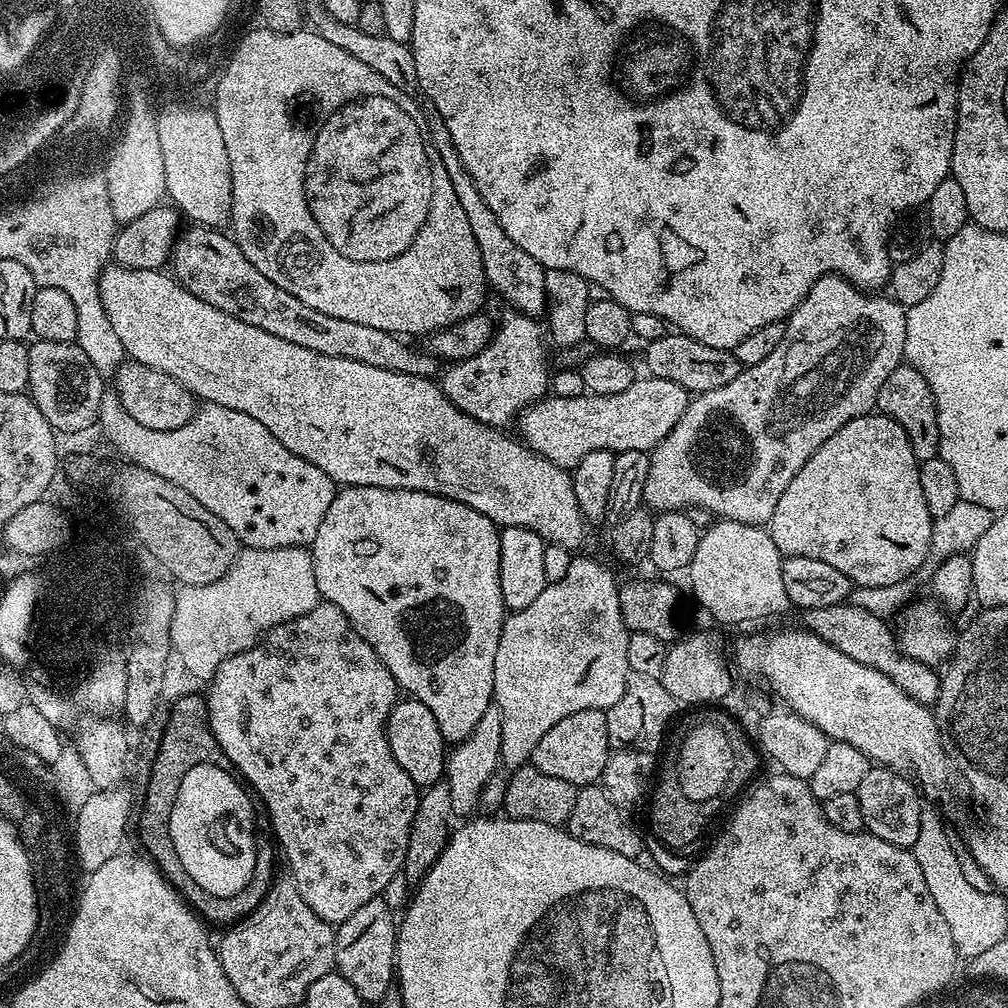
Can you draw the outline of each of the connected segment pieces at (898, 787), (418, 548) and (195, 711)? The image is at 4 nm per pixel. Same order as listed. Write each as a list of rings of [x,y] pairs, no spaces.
[[[872,766],[869,767],[866,778],[862,778],[855,794],[858,806],[862,806],[862,818],[867,831],[882,838],[882,842],[912,849],[914,842],[918,842],[922,793],[909,777],[902,772],[895,772],[892,768]]]
[[[344,486],[337,491],[334,502],[330,502],[330,510],[326,510],[326,518],[322,518],[322,526],[318,526],[318,534],[312,539],[310,545],[312,561],[314,562],[314,578],[318,582],[318,590],[321,597],[327,603],[338,606],[338,610],[342,610],[342,614],[346,614],[346,618],[350,622],[350,626],[354,626],[354,630],[358,630],[358,634],[364,641],[372,647],[374,654],[378,654],[378,658],[386,666],[386,670],[390,670],[392,677],[396,679],[397,685],[401,689],[404,688],[409,697],[418,702],[422,702],[422,706],[426,706],[426,710],[430,710],[430,714],[434,714],[434,718],[438,721],[438,730],[442,730],[445,741],[459,742],[463,741],[476,726],[479,719],[488,708],[493,707],[492,691],[494,690],[494,654],[498,654],[498,638],[504,629],[504,621],[506,619],[506,609],[504,599],[502,598],[502,586],[500,585],[500,528],[490,518],[486,518],[486,514],[478,514],[478,510],[474,510],[470,506],[466,506],[462,502],[454,502],[450,498],[442,498],[434,494],[426,494],[418,490],[402,490],[401,488],[379,488],[378,486],[354,486],[353,488]]]
[[[192,692],[189,696],[180,696],[172,704],[172,709],[168,712],[168,721],[164,724],[164,733],[160,736],[160,741],[155,745],[154,752],[162,752],[160,759],[160,820],[164,818],[166,810],[168,810],[168,802],[174,800],[176,788],[181,785],[182,772],[189,768],[194,769],[196,761],[203,761],[206,764],[213,764],[219,768],[232,768],[230,758],[226,758],[226,754],[222,750],[222,746],[218,746],[218,738],[214,738],[214,734],[210,730],[210,722],[208,721],[208,702],[203,695],[200,696],[196,692]]]

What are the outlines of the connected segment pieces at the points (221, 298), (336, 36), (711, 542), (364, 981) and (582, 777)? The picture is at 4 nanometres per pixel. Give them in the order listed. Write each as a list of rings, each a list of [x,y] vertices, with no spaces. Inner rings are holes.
[[[188,226],[177,235],[172,246],[171,275],[180,281],[182,287],[190,290],[190,294],[202,298],[202,302],[210,302],[210,306],[218,306],[226,314],[242,318],[242,322],[250,322],[258,326],[258,330],[266,330],[266,334],[274,334],[274,338],[294,342],[294,346],[306,346],[306,350],[314,350],[318,354],[350,358],[354,362],[366,362],[366,366],[378,366],[378,370],[394,370],[398,374],[429,378],[437,375],[438,361],[431,351],[419,352],[411,348],[408,345],[411,343],[402,342],[395,332],[374,330],[374,326],[362,326],[362,322],[346,322],[346,318],[330,318],[330,314],[310,310],[306,302],[294,298],[294,294],[286,294],[282,286],[274,286],[274,282],[270,282],[270,278],[266,278],[262,270],[258,270],[248,261],[246,254],[242,254],[235,239],[227,231],[220,231],[224,230]]]
[[[323,3],[308,4],[305,7],[305,15],[309,25],[319,35],[345,50],[348,54],[357,58],[358,62],[363,62],[375,73],[384,77],[392,86],[398,87],[404,94],[412,100],[417,101],[422,110],[423,118],[426,120],[427,130],[430,132],[430,142],[434,150],[438,151],[439,158],[446,169],[446,174],[453,183],[454,194],[457,195],[462,210],[465,211],[466,222],[470,224],[475,242],[478,244],[479,253],[482,256],[482,266],[487,285],[492,287],[508,302],[508,306],[513,311],[525,313],[533,318],[539,317],[547,309],[545,298],[545,274],[544,269],[536,258],[527,254],[520,246],[515,245],[506,235],[506,230],[502,229],[501,223],[494,215],[494,210],[486,206],[485,199],[474,186],[474,180],[470,178],[461,161],[461,156],[454,147],[454,142],[450,136],[450,130],[446,127],[446,122],[442,119],[442,114],[438,113],[438,108],[434,102],[430,102],[424,95],[421,83],[418,82],[417,71],[414,70],[414,58],[412,49],[408,44],[397,42],[392,38],[382,35],[365,34],[353,24],[338,22],[328,14]]]
[[[722,518],[701,533],[686,577],[699,604],[714,619],[722,624],[750,622],[791,609],[783,585],[783,557],[765,527]]]
[[[377,898],[366,902],[366,906],[354,910],[346,922],[335,925],[336,929],[336,967],[354,990],[358,990],[365,1005],[375,1005],[382,994],[389,992],[396,971],[396,929],[397,917],[392,917],[392,908],[387,899]]]
[[[599,708],[578,710],[570,718],[562,718],[558,726],[550,726],[546,734],[534,746],[532,763],[542,774],[551,774],[553,778],[562,778],[577,786],[595,784],[601,779],[610,753],[606,718]]]

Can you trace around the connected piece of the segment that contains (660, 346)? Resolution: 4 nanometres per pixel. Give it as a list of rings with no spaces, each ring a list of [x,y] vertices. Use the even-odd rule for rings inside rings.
[[[683,334],[664,335],[660,340],[648,342],[644,349],[644,364],[651,375],[666,378],[666,382],[678,382],[678,386],[682,386],[690,394],[718,390],[718,386],[734,382],[742,367],[735,351],[706,346]]]

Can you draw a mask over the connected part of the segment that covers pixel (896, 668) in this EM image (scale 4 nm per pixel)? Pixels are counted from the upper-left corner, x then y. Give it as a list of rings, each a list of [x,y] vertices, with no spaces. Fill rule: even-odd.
[[[849,602],[834,607],[805,608],[799,613],[799,625],[830,642],[842,654],[886,674],[904,692],[920,704],[933,705],[939,692],[939,675],[931,666],[910,659],[900,649],[893,627],[883,618],[870,614],[868,610],[853,606]]]

